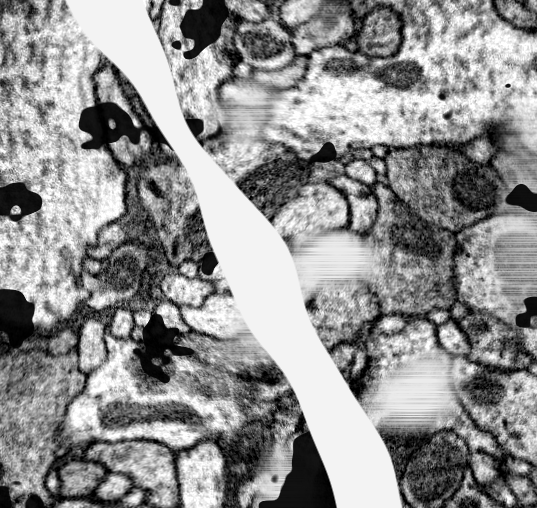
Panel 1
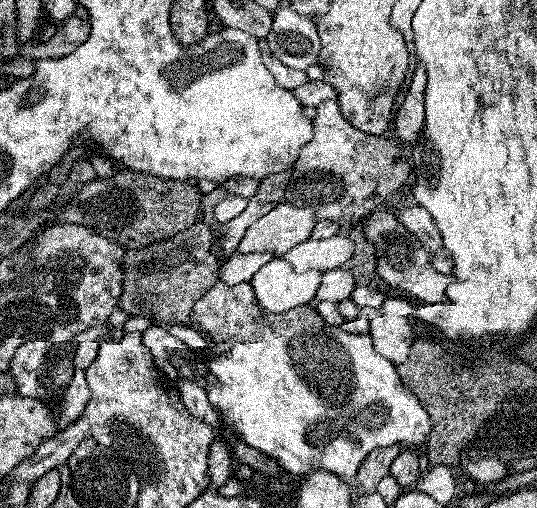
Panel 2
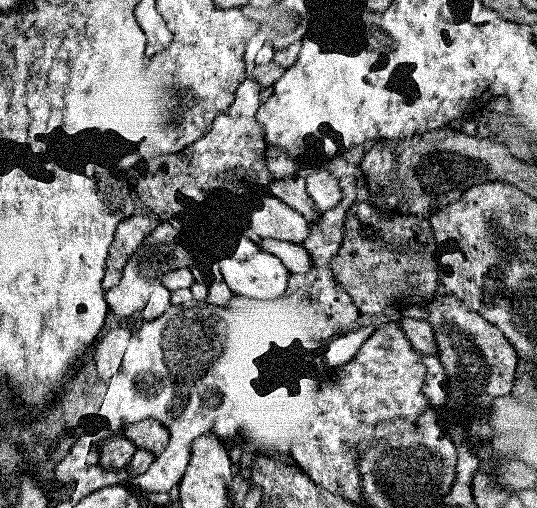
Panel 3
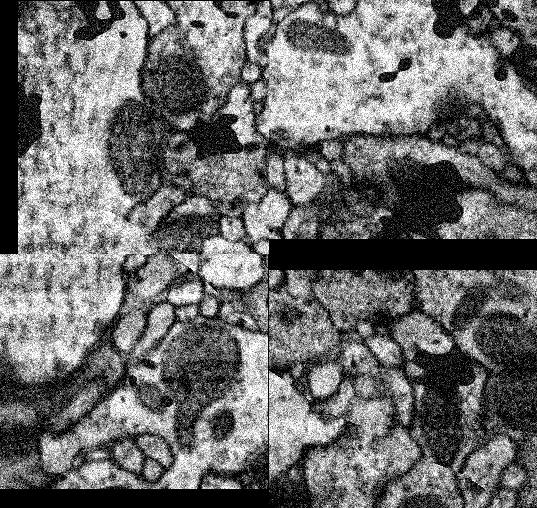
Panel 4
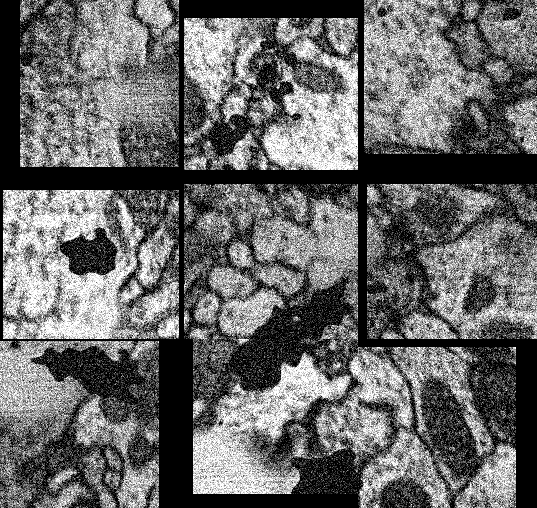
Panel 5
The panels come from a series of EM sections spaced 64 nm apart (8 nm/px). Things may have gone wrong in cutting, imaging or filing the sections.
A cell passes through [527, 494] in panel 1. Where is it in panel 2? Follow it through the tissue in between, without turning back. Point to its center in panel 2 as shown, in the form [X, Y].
[136, 411]

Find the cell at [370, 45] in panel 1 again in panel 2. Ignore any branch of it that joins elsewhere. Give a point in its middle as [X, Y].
[189, 25]

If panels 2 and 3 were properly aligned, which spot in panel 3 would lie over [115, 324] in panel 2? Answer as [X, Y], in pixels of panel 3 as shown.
[442, 311]

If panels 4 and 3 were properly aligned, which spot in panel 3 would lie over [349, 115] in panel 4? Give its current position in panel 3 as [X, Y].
[379, 114]

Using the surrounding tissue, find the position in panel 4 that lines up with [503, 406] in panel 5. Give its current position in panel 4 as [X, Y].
[508, 405]

